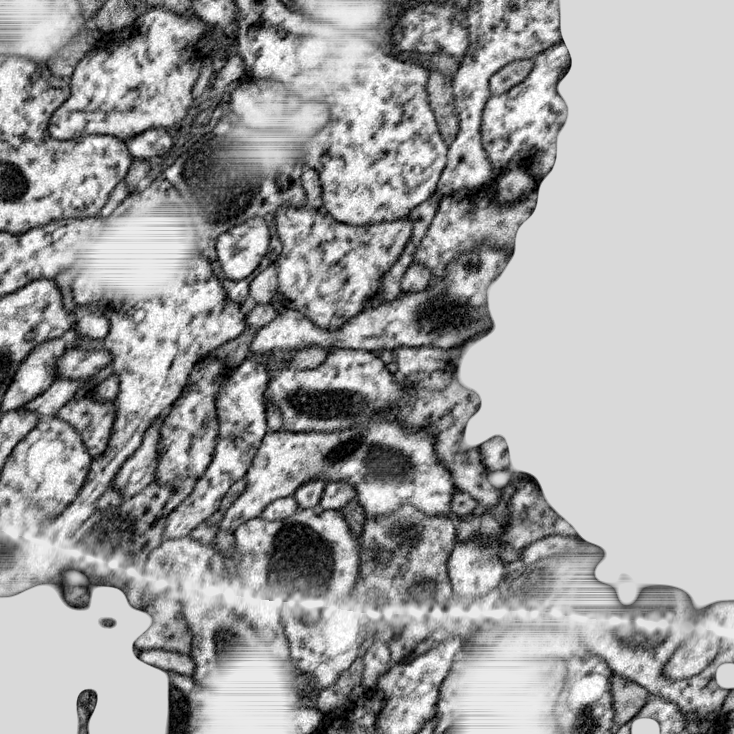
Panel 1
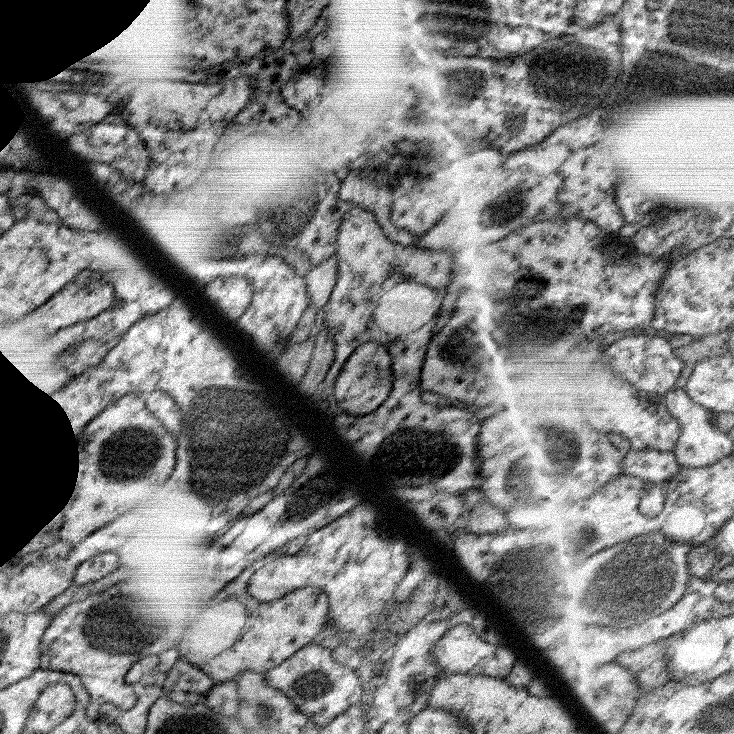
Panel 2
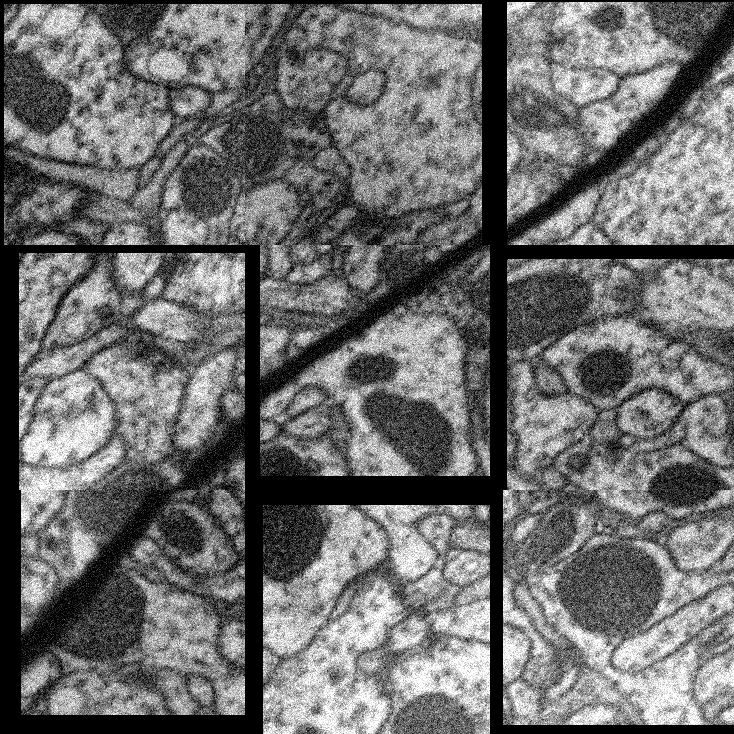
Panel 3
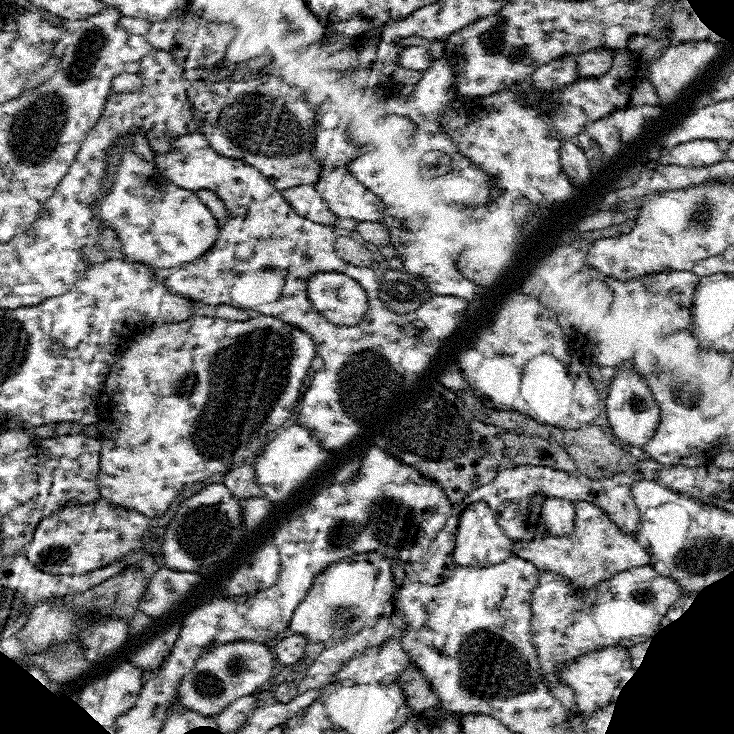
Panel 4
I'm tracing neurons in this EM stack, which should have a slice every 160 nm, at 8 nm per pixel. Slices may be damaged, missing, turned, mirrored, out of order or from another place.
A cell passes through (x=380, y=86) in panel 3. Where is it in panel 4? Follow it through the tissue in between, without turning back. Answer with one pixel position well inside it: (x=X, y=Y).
(x=357, y=410)

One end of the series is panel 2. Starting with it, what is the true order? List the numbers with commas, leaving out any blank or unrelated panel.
2, 4, 1, 3

